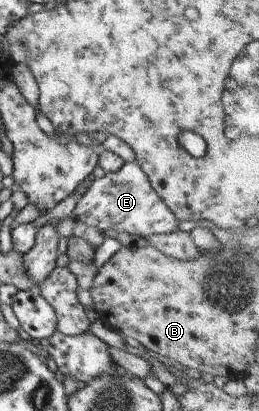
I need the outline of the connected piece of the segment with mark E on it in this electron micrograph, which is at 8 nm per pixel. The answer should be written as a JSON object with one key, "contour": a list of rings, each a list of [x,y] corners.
{"contour":[[[135,161],[124,162],[115,172],[108,172],[101,178],[94,178],[80,200],[75,203],[73,213],[76,215],[76,220],[101,232],[124,231],[128,235],[149,238],[178,230],[176,226],[178,219],[156,195],[146,174]]]}

